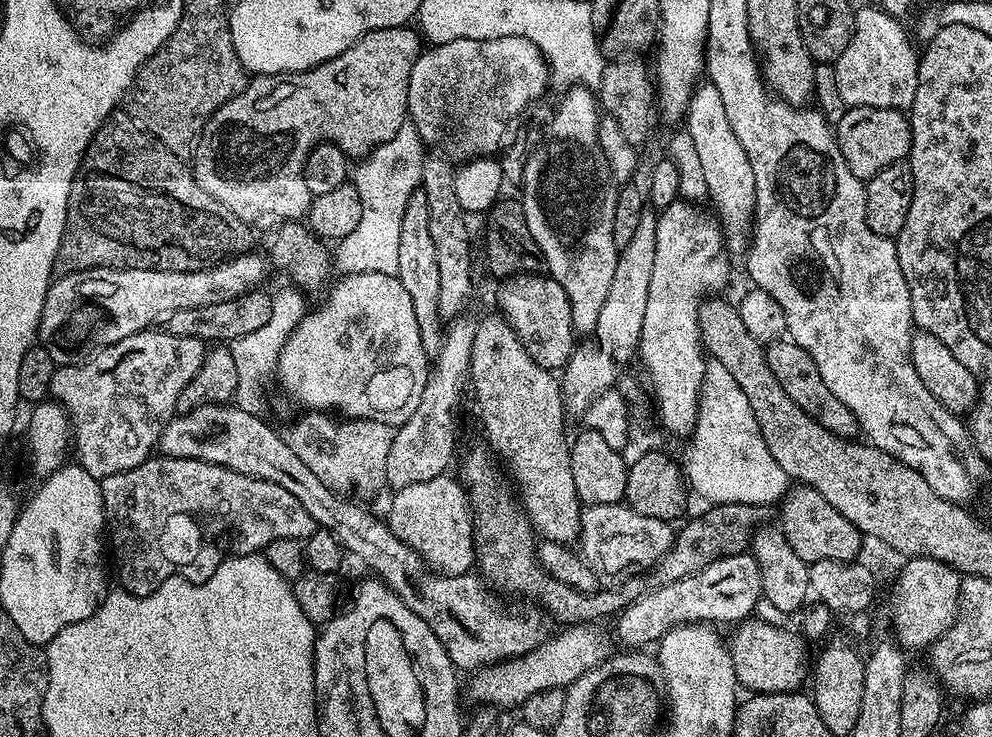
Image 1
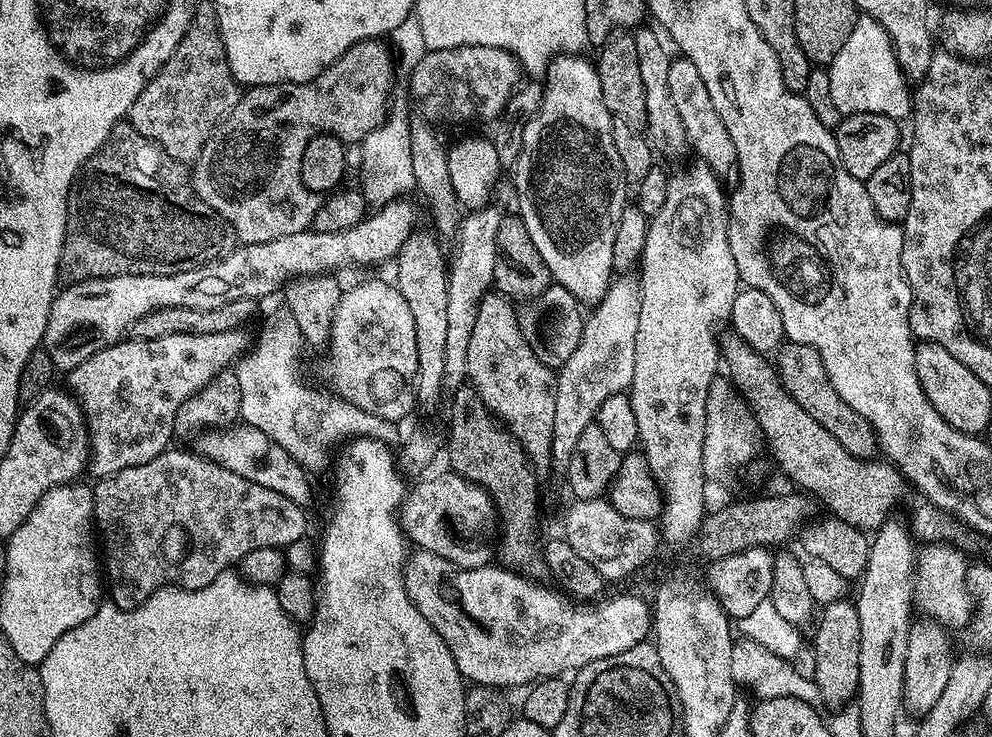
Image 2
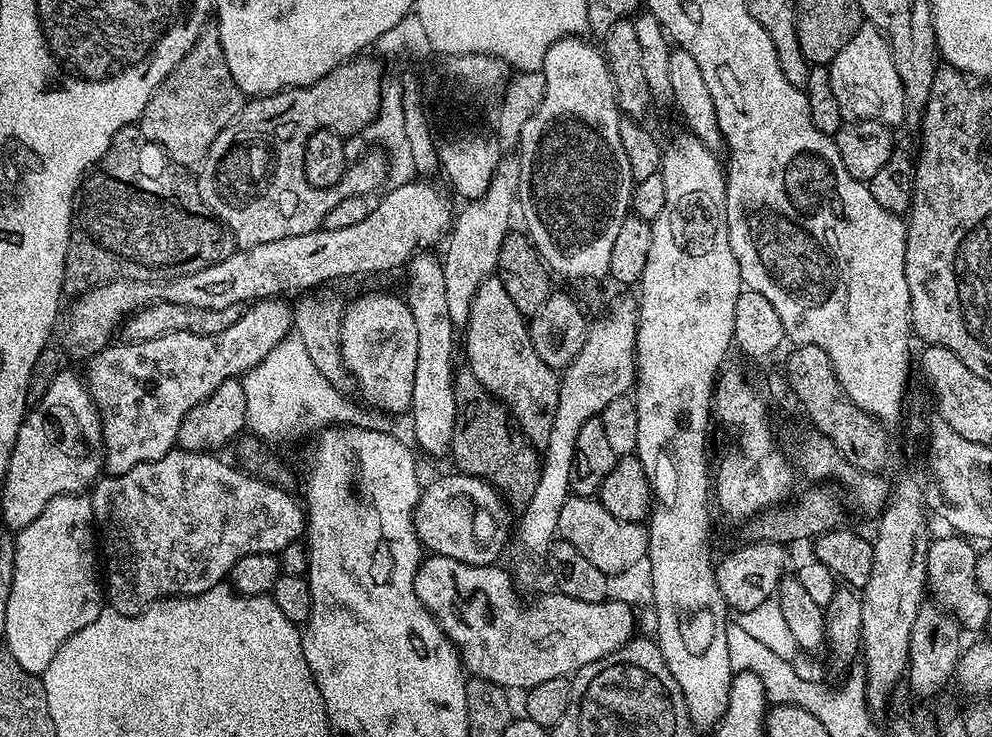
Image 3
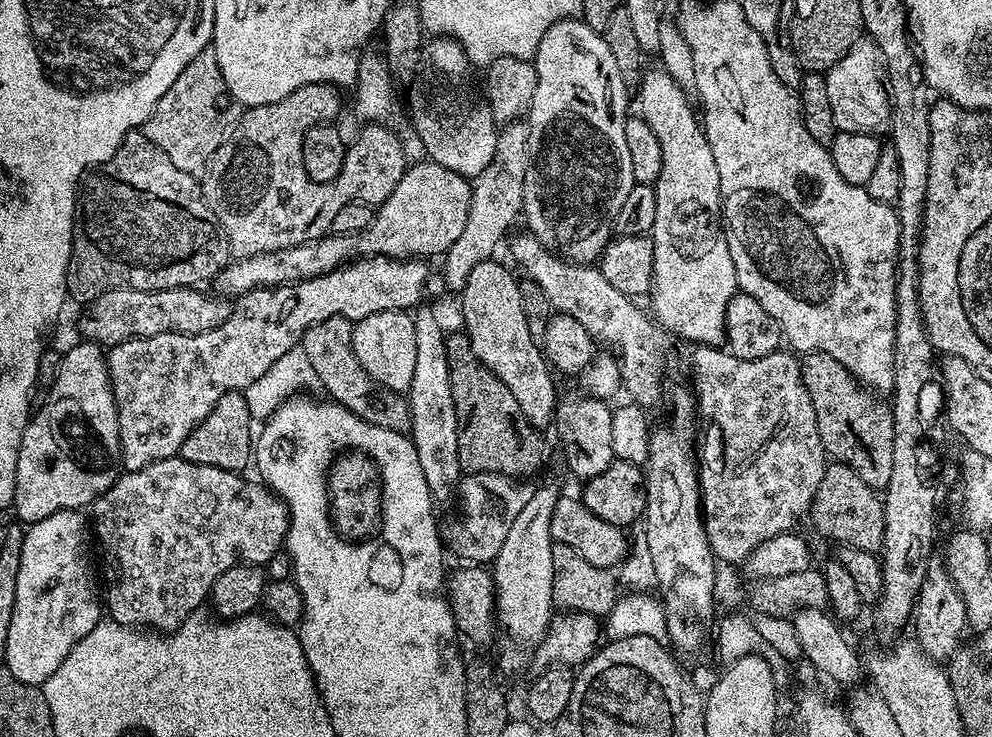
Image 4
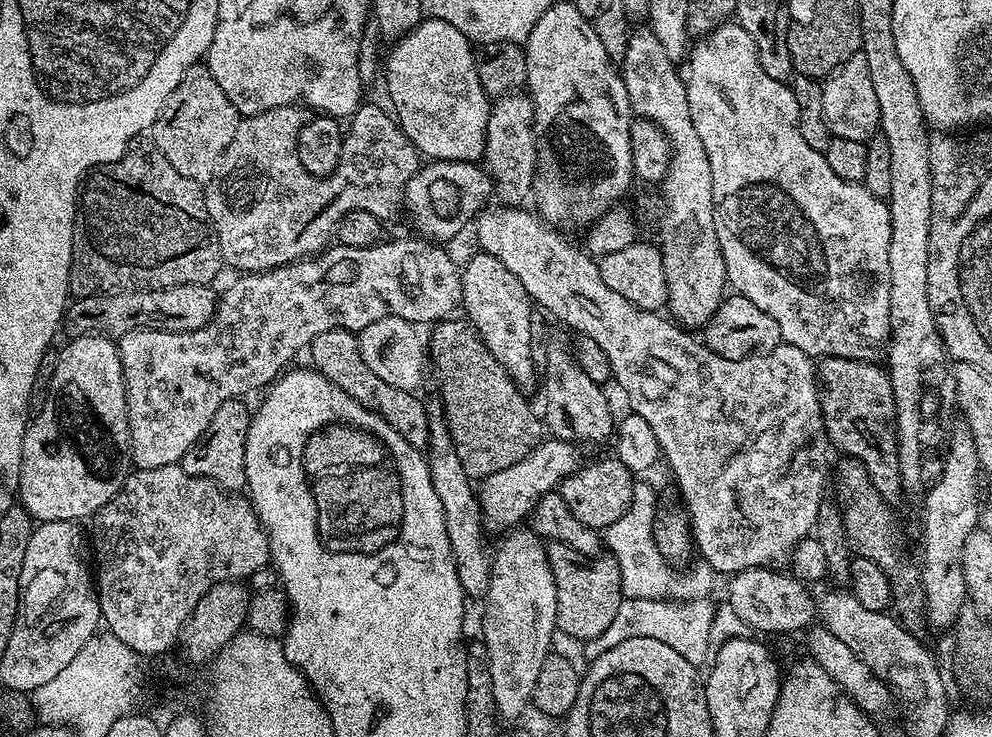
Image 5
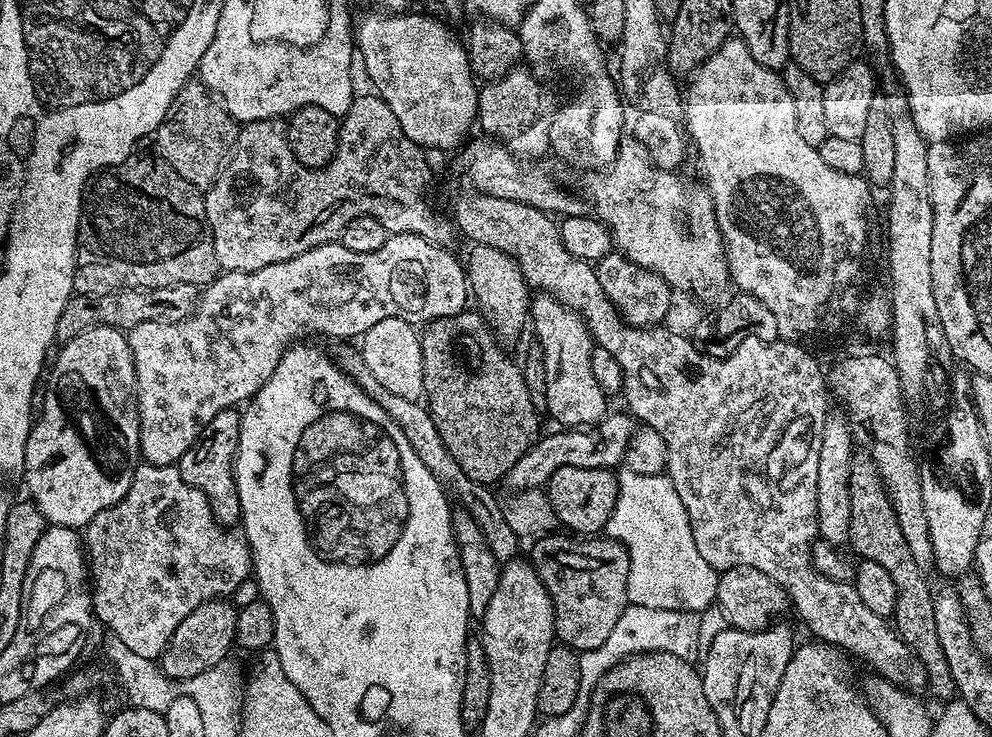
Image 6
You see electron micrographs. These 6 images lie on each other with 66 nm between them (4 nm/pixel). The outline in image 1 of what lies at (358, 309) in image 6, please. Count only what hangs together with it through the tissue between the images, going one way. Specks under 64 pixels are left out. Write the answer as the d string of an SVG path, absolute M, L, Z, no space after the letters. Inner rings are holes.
M145 330L106 346L81 363L57 367L50 382L50 396L63 406L72 421L75 463L86 470L86 474L102 481L107 476L134 470L134 466L149 459L160 443L162 430L166 430L172 417L177 415L178 394L182 394L182 390L190 386L194 374L198 374L205 351L205 341L198 338L182 338L163 330Z

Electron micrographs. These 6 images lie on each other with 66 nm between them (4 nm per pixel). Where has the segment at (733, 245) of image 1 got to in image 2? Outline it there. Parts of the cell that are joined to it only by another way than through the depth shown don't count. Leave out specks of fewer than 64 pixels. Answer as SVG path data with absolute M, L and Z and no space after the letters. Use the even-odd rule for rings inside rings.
M683 58L673 59L670 66L670 98L674 98L674 106L678 115L682 117L682 126L686 126L686 138L688 139L691 151L701 156L703 163L711 168L717 176L727 178L728 175L737 171L736 151L730 134L726 134L726 126L722 122L722 114L714 108L714 101L710 98L710 90L706 88L706 82L702 82L702 74L698 74L698 66L694 62Z

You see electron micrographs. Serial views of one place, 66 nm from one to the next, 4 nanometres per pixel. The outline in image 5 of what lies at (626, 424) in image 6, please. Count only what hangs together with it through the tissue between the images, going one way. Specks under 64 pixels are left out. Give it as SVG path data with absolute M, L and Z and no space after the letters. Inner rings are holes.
M555 438L541 439L536 447L522 462L514 466L506 466L506 470L498 470L494 474L485 476L478 488L480 510L484 514L484 530L489 534L507 533L515 529L519 520L527 521L536 503L547 492L555 492L561 482L571 476L577 468L581 467L582 459L578 453L577 445L567 440Z

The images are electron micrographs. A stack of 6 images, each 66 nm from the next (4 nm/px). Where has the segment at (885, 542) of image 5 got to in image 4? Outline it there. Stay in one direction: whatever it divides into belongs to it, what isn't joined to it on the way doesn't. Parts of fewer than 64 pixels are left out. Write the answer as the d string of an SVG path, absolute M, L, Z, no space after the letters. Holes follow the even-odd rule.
M832 462L812 499L810 521L820 536L837 540L837 545L879 553L884 546L884 502L877 489L866 486L850 466Z

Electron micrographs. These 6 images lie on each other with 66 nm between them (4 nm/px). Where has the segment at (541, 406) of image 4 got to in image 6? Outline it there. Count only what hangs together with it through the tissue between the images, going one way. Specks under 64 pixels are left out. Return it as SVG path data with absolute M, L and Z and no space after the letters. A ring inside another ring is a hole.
M477 244L471 250L466 263L466 279L474 304L476 300L475 307L497 337L518 335L530 320L530 285L518 262L494 246Z

